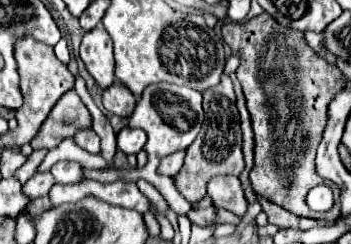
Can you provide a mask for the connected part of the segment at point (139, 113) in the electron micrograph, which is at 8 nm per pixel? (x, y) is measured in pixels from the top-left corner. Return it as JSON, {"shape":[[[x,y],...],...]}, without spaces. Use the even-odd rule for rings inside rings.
{"shape":[[[161,82],[161,84],[153,84],[153,86],[147,86],[141,100],[137,102],[135,106],[135,112],[131,114],[129,118],[129,126],[131,128],[141,128],[147,132],[147,144],[145,144],[145,150],[149,154],[149,162],[141,169],[134,170],[96,170],[96,169],[84,169],[84,176],[86,179],[98,181],[100,183],[112,183],[117,180],[123,180],[127,182],[137,182],[139,179],[147,180],[149,184],[153,184],[159,194],[165,198],[165,202],[177,212],[177,214],[187,214],[191,210],[189,202],[185,202],[185,198],[181,198],[181,194],[177,194],[175,188],[171,188],[171,178],[169,176],[163,176],[157,172],[159,168],[159,162],[161,158],[177,152],[177,150],[185,150],[189,148],[189,144],[197,138],[199,134],[199,128],[201,128],[201,118],[203,118],[203,108],[201,108],[201,94],[197,90],[191,90],[187,86],[173,86],[173,84],[167,84],[167,82]],[[171,122],[191,122],[189,130],[181,132],[177,130]]]}

